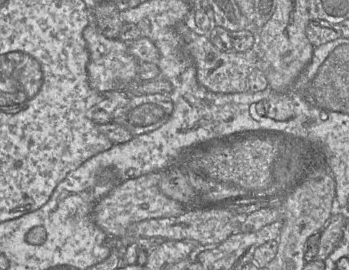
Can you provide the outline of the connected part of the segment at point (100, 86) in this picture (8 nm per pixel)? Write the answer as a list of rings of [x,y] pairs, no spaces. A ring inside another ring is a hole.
[[[90,21],[83,30],[89,51],[88,82],[99,93],[128,90],[137,80],[138,60],[129,53],[128,43],[105,37]]]

